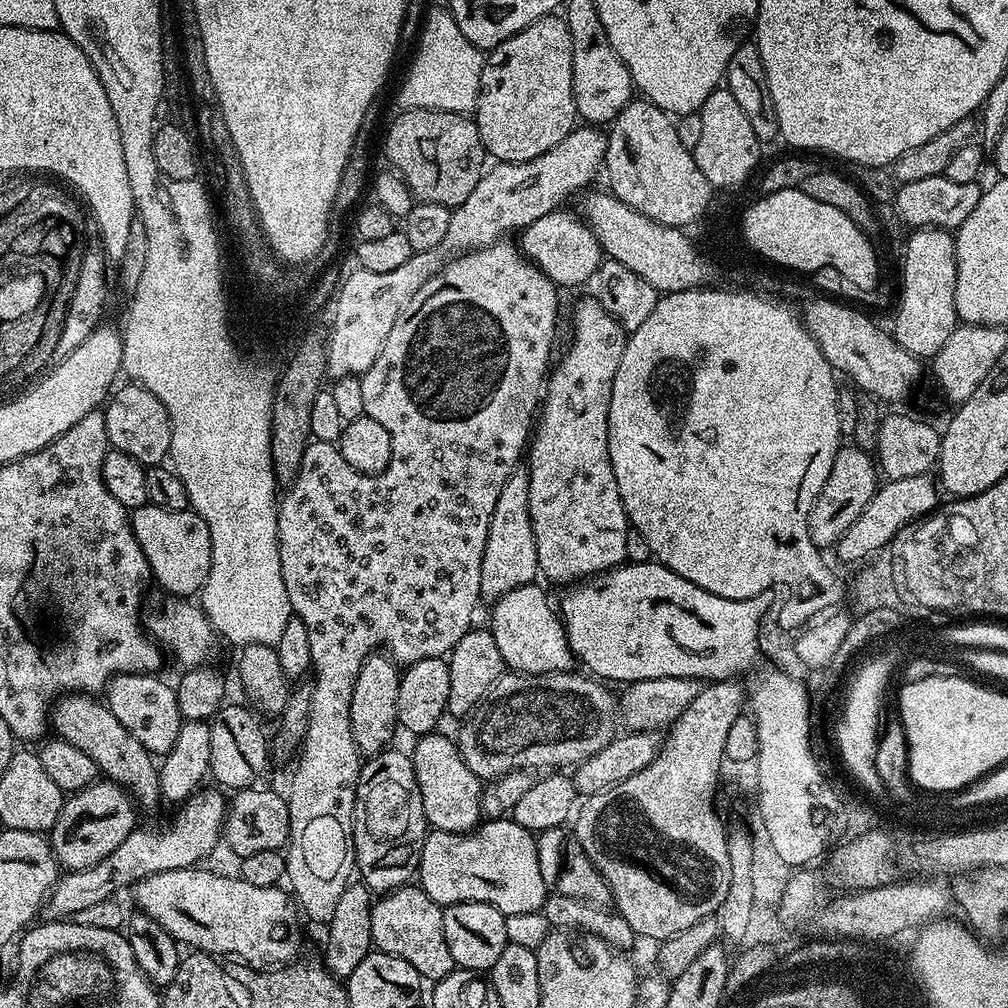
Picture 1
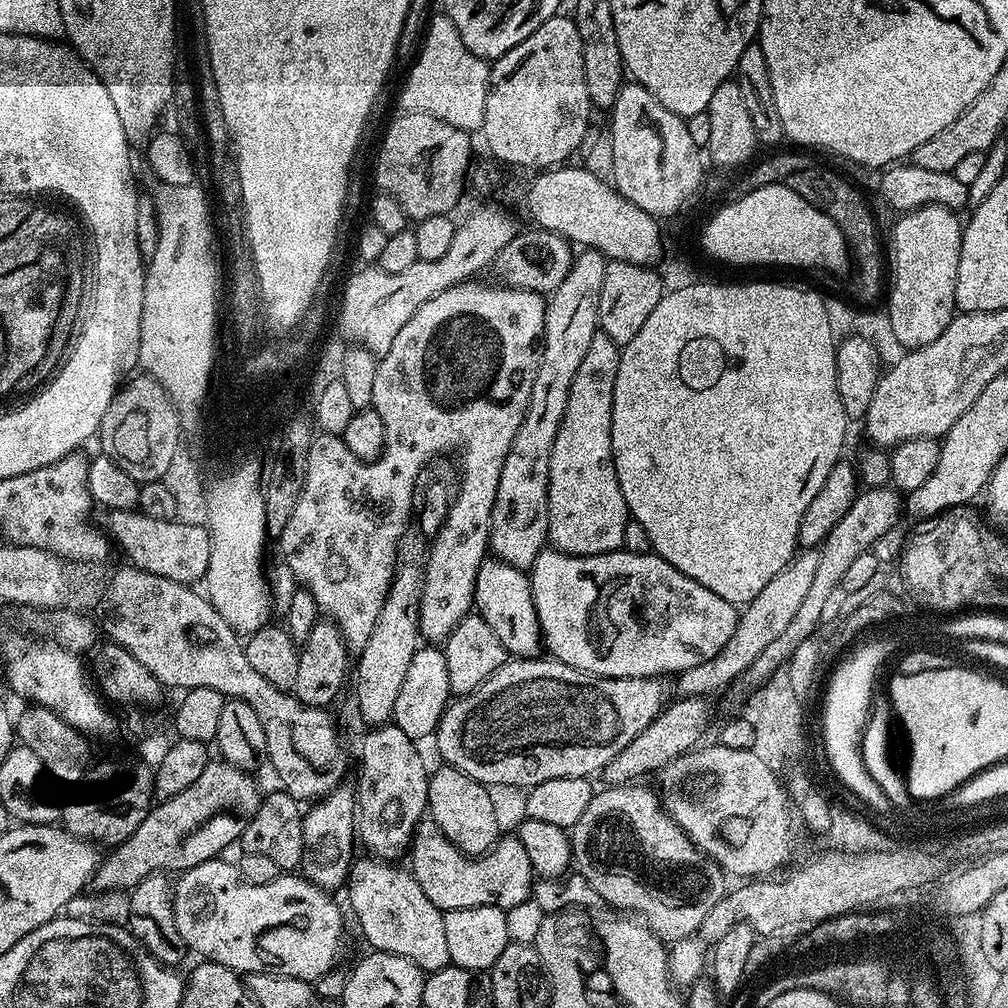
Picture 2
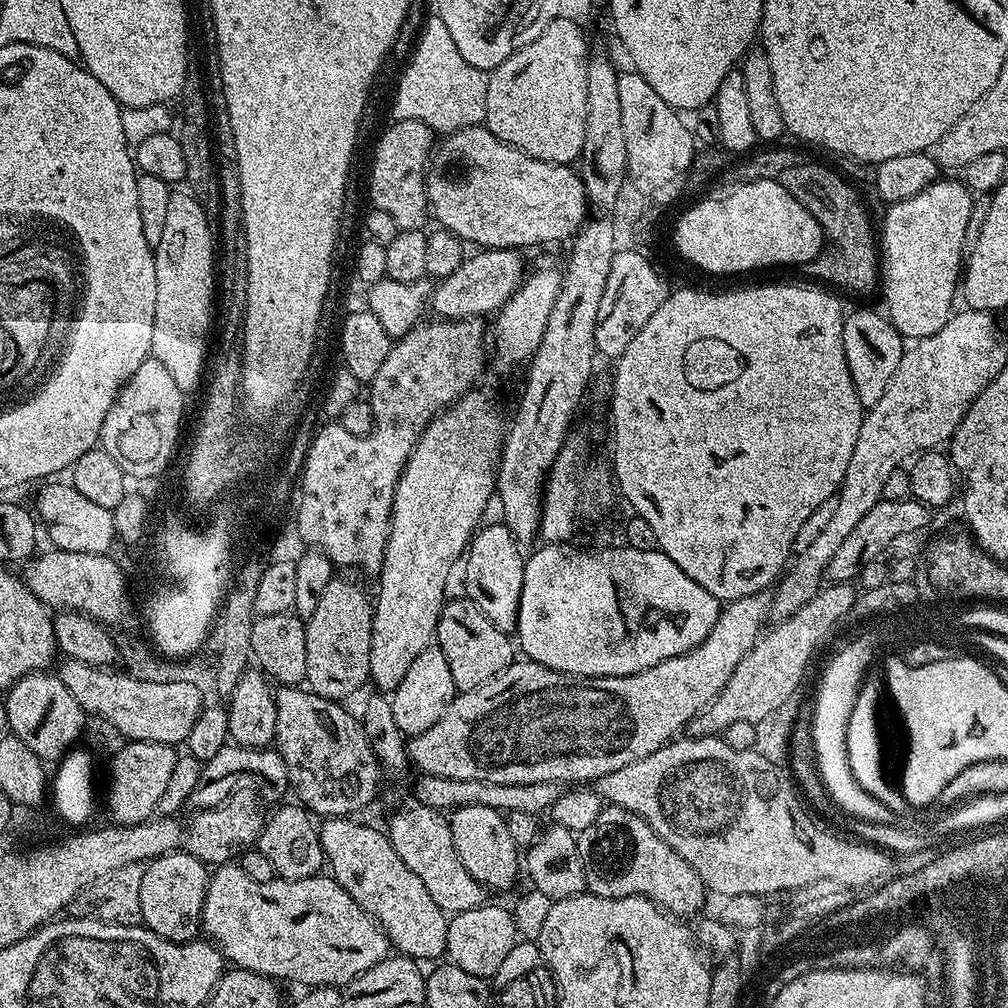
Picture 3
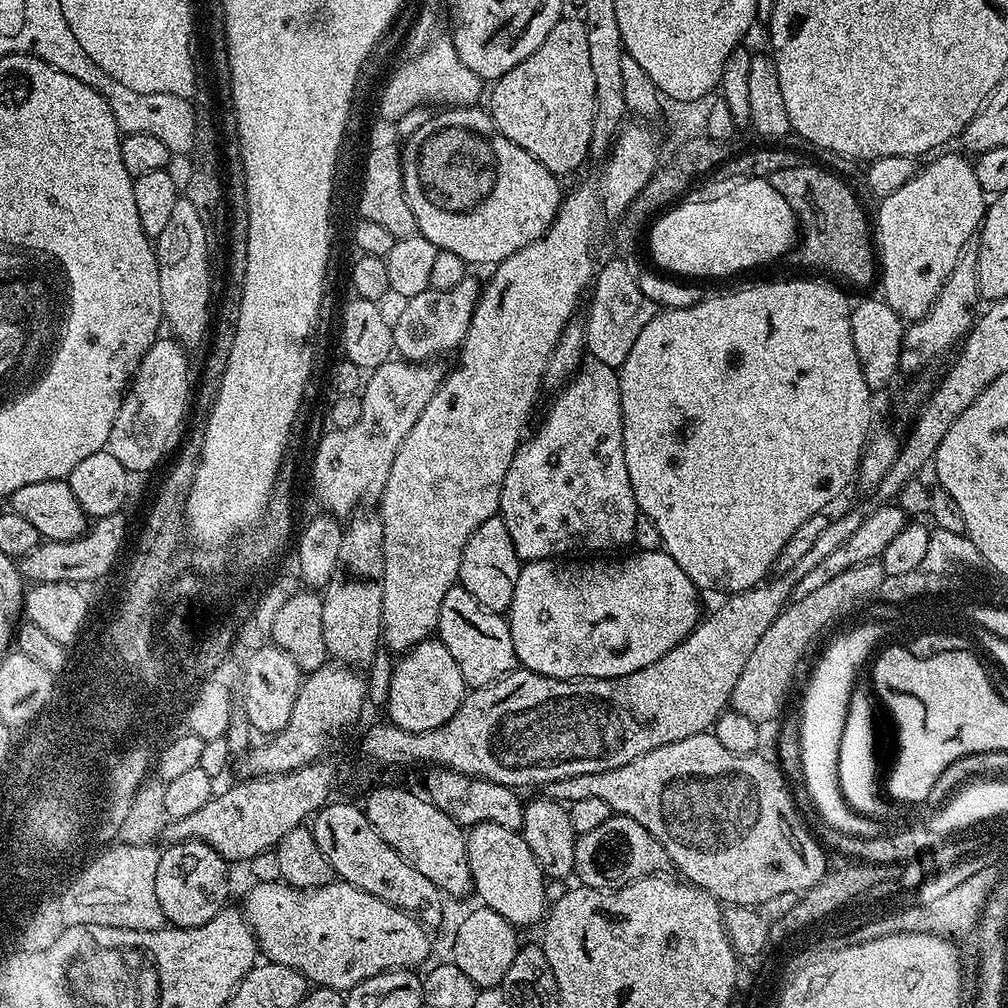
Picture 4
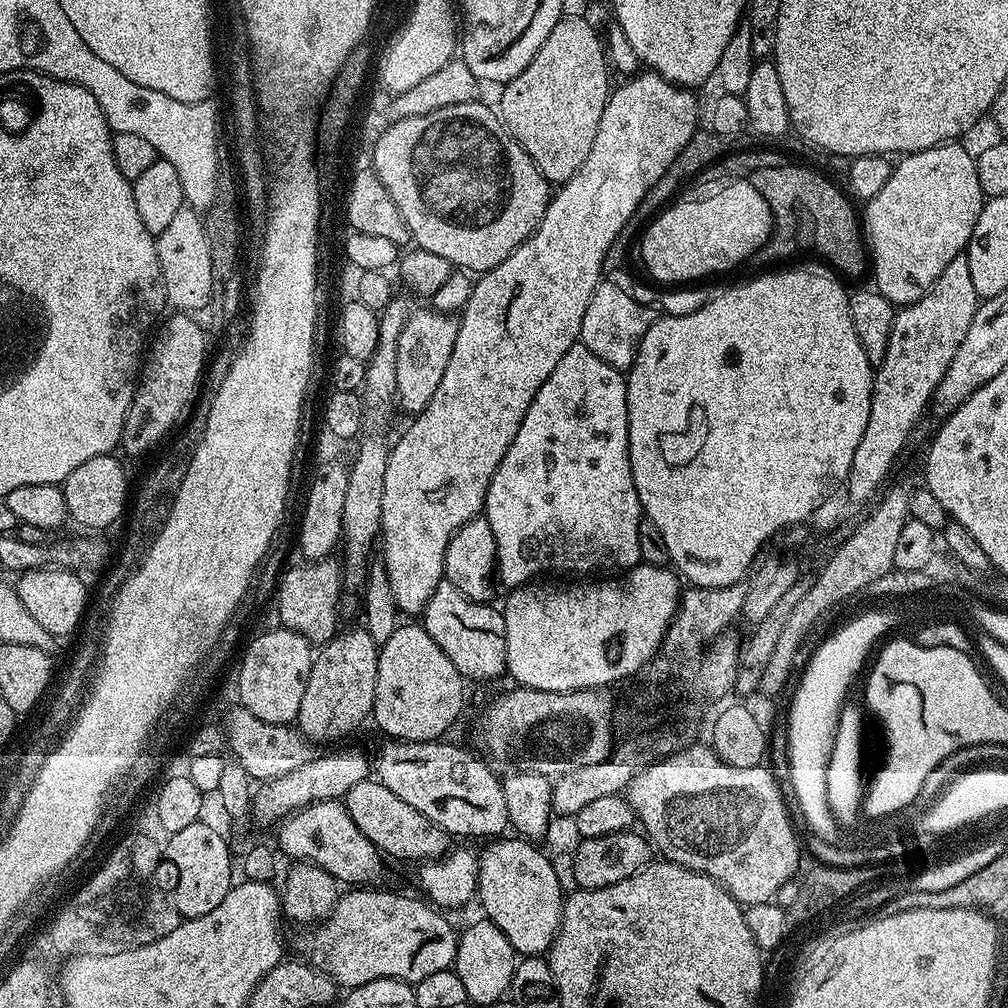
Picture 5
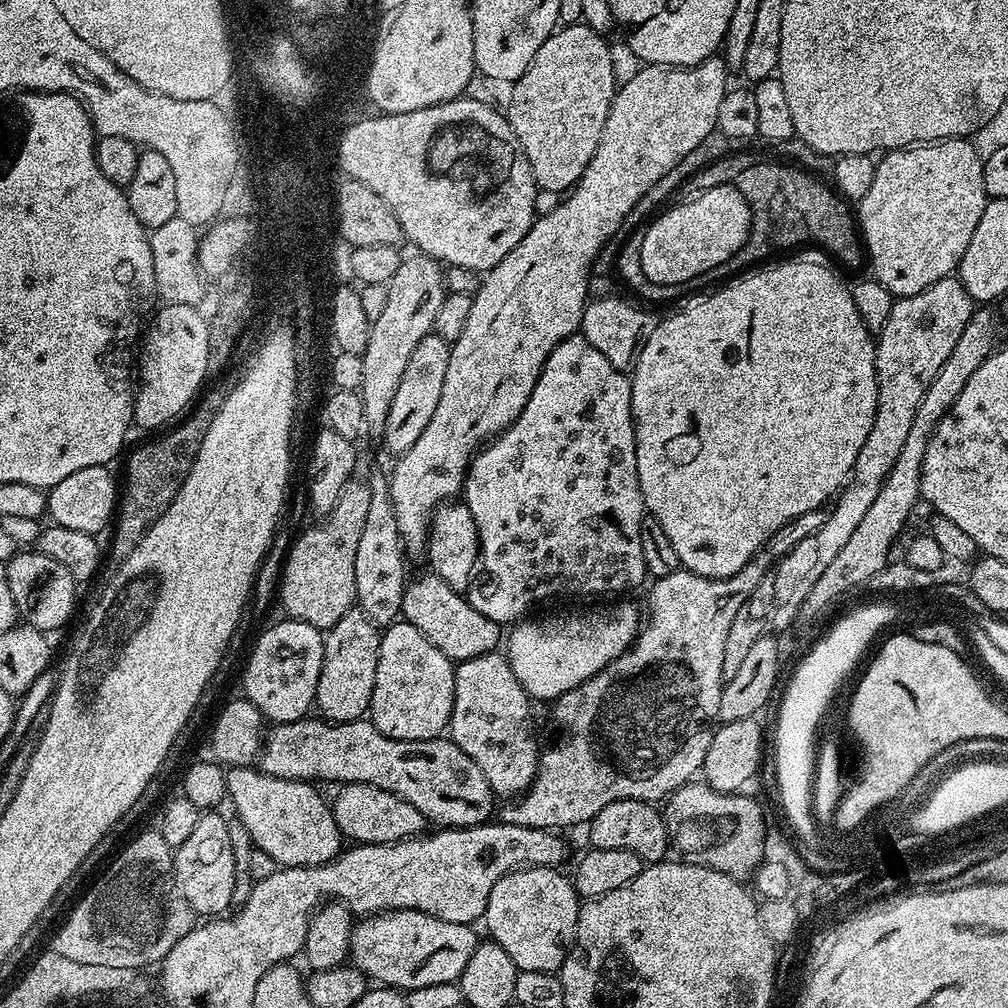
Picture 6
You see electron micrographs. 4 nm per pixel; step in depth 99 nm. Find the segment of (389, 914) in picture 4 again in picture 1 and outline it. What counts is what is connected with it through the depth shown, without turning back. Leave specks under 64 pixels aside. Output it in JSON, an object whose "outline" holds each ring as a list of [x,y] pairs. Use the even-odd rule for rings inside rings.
{"outline":[[[193,866],[166,870],[139,880],[134,886],[135,892],[136,904],[140,907],[137,909],[158,922],[158,926],[165,928],[173,940],[181,945],[189,944],[189,949],[206,952],[217,958],[241,956],[252,970],[272,970],[277,966],[287,966],[299,957],[296,955],[300,952],[302,916],[293,897],[283,887],[250,886],[250,882],[240,879],[239,875],[219,876],[216,872],[207,872],[204,866]]]}

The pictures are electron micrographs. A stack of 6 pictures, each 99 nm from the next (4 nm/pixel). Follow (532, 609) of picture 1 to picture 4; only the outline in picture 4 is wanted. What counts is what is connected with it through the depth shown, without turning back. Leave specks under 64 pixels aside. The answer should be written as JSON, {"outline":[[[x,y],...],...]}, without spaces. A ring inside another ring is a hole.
{"outline":[[[497,514],[486,518],[486,522],[478,525],[474,534],[470,534],[462,550],[458,584],[470,590],[482,607],[504,614],[512,607],[514,586],[518,582],[521,567],[522,561],[510,542],[510,530],[506,530],[506,522]]]}

